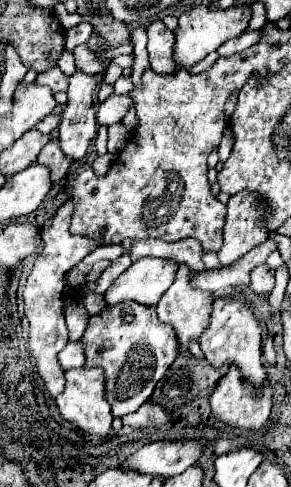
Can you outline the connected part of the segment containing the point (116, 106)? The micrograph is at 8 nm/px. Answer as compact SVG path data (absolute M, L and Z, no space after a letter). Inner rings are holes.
M111 95L99 105L98 125L110 126L121 122L131 107L133 107L133 99L129 95Z

